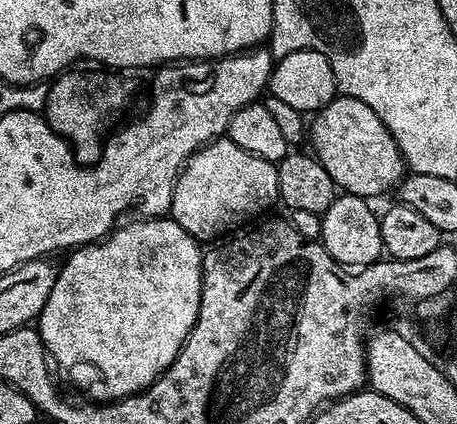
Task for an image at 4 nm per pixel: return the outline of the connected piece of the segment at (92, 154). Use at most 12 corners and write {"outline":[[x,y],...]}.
{"outline":[[65,71],[44,116],[79,165],[102,159],[107,121],[131,98],[125,77]]}

